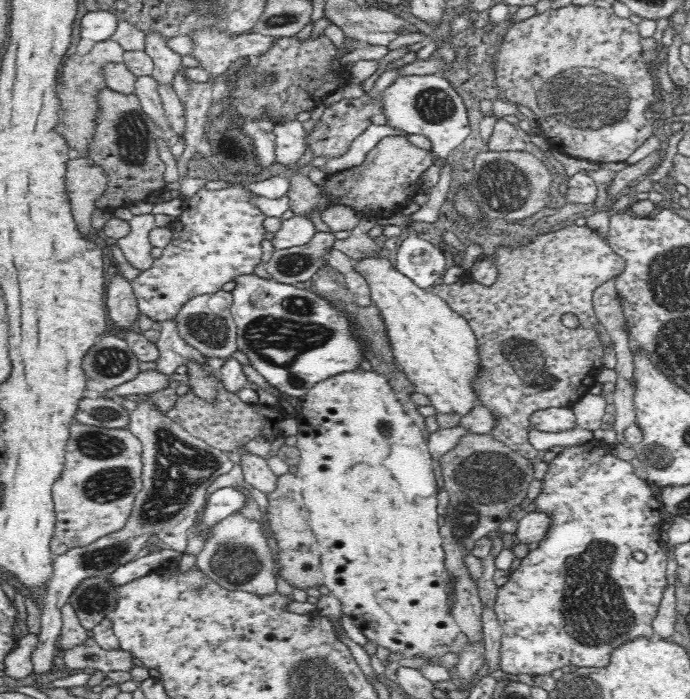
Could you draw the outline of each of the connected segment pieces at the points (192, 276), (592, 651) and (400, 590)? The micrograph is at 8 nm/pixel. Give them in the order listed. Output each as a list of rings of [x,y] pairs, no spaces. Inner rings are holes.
[[[234,184],[220,190],[200,189],[192,198],[184,200],[182,214],[170,224],[171,241],[152,266],[131,281],[121,271],[111,276],[105,309],[116,328],[130,329],[139,313],[158,322],[175,318],[186,302],[222,290],[234,276],[254,272],[254,266],[261,262],[260,242],[267,230],[262,225],[264,214],[250,205],[248,198],[250,190]]]
[[[592,440],[580,444],[566,444],[562,450],[555,454],[554,458],[547,463],[547,471],[541,479],[542,490],[534,500],[536,512],[546,514],[551,521],[545,538],[539,542],[538,548],[521,559],[520,566],[510,574],[510,579],[504,586],[497,589],[495,605],[492,607],[496,613],[496,619],[500,623],[501,646],[500,662],[501,669],[508,674],[550,674],[555,668],[574,664],[577,667],[602,667],[610,662],[610,652],[619,648],[622,644],[639,637],[652,637],[652,620],[658,612],[658,606],[662,600],[667,581],[668,558],[664,553],[662,543],[662,524],[667,517],[664,504],[659,500],[662,487],[656,483],[650,483],[636,475],[634,466],[612,453],[613,446],[603,440]],[[639,550],[646,553],[646,560],[638,562],[632,557],[632,552]]]
[[[360,367],[350,370],[350,372],[334,374],[322,382],[314,384],[295,406],[295,416],[300,421],[296,433],[300,462],[298,462],[298,470],[295,470],[294,473],[301,479],[303,505],[307,508],[309,516],[307,523],[310,524],[311,533],[316,539],[316,547],[320,552],[320,569],[324,576],[324,586],[341,602],[341,611],[348,614],[354,624],[362,628],[362,634],[378,647],[382,646],[390,653],[400,652],[404,656],[403,658],[419,658],[422,663],[424,663],[423,660],[426,660],[425,663],[428,664],[428,660],[432,660],[436,656],[442,657],[445,654],[446,646],[454,642],[454,637],[461,630],[448,605],[448,593],[446,593],[448,573],[444,565],[444,550],[439,534],[440,526],[438,526],[439,515],[436,512],[439,492],[432,470],[429,446],[424,440],[422,430],[404,411],[404,405],[392,391],[390,379],[390,376],[384,372],[373,369],[365,370]]]

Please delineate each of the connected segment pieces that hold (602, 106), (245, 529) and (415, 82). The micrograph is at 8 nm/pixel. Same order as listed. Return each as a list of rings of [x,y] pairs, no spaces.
[[[591,2],[585,6],[570,4],[555,10],[550,8],[544,13],[533,15],[523,22],[512,25],[504,35],[504,42],[500,46],[496,64],[495,82],[497,87],[506,95],[511,104],[526,106],[535,113],[537,128],[544,140],[551,145],[550,148],[557,149],[570,157],[588,160],[591,163],[624,163],[634,150],[640,148],[652,136],[656,124],[644,117],[644,112],[653,105],[658,105],[660,99],[657,96],[655,75],[649,65],[642,60],[638,25],[633,24],[629,19],[618,17],[608,6],[598,6]]]
[[[242,514],[228,516],[212,528],[210,540],[196,556],[197,568],[220,587],[266,596],[276,593],[277,578],[272,562],[272,550],[262,535],[260,524],[247,520]]]
[[[440,75],[399,76],[383,91],[380,100],[379,112],[386,116],[386,126],[399,130],[404,136],[421,134],[428,138],[430,151],[443,159],[451,150],[458,148],[472,131],[462,98]]]

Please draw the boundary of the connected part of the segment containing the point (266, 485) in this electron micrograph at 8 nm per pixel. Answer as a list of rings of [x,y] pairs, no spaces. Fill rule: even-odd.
[[[240,444],[236,448],[236,452],[240,454],[239,465],[241,467],[243,478],[248,484],[252,484],[254,488],[258,488],[260,492],[268,494],[276,488],[278,477],[272,473],[268,467],[268,461],[260,455],[256,455],[248,451],[245,444]]]

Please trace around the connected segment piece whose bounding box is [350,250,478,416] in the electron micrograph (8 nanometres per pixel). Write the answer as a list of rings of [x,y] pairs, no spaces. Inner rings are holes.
[[[391,250],[352,259],[352,269],[364,276],[372,302],[380,310],[388,343],[395,362],[415,386],[416,392],[428,396],[440,414],[468,414],[476,406],[472,380],[478,372],[476,335],[468,321],[450,308],[444,298],[425,291],[395,266]]]

